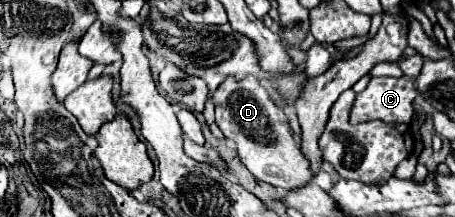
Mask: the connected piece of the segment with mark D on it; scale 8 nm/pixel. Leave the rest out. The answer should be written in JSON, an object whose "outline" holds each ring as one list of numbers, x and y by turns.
{"outline":[[228,76,212,94,212,102,216,106,218,128,226,138,234,140,240,160,258,180,284,190,300,188,312,180,308,160,300,154,298,138,292,134,286,114,270,100,268,92,260,88,256,76,246,76,244,80]]}

